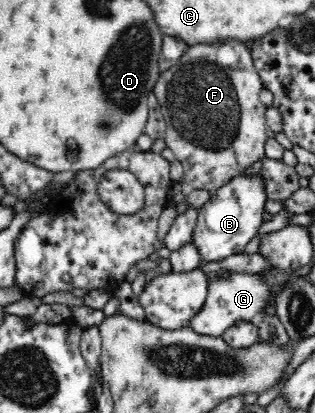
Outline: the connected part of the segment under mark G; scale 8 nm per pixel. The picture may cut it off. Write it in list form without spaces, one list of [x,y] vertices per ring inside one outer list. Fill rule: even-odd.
[[[258,274],[227,275],[230,280],[212,280],[208,284],[208,298],[204,308],[196,313],[191,320],[191,327],[198,333],[206,336],[222,336],[224,332],[236,324],[238,320],[258,322],[262,312],[269,306],[269,286],[263,282]]]

